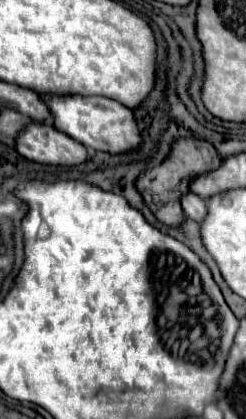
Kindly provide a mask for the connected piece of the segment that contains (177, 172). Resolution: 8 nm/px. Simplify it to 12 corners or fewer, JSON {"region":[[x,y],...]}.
{"region":[[175,142],[137,190],[161,224],[185,222],[181,194],[197,174],[217,170],[211,142]]}

